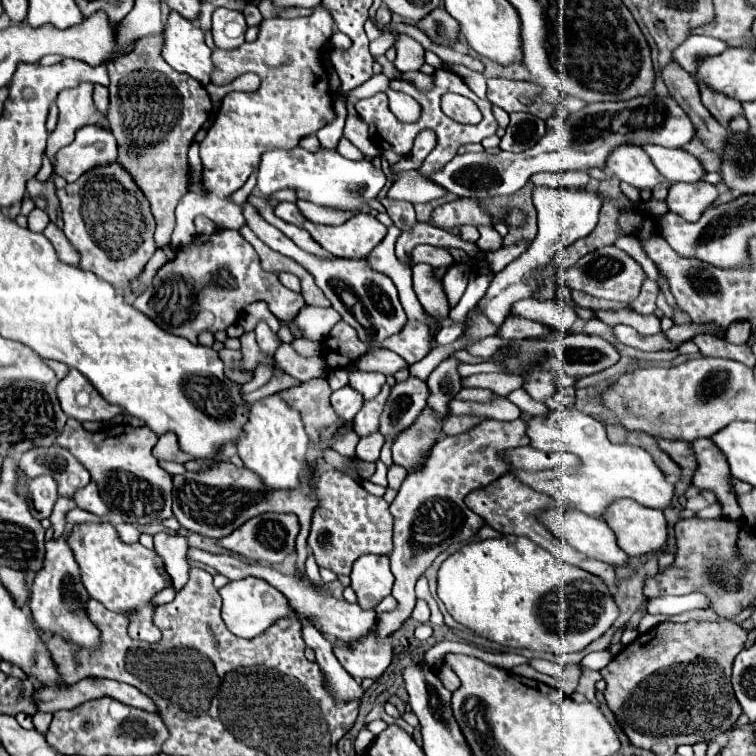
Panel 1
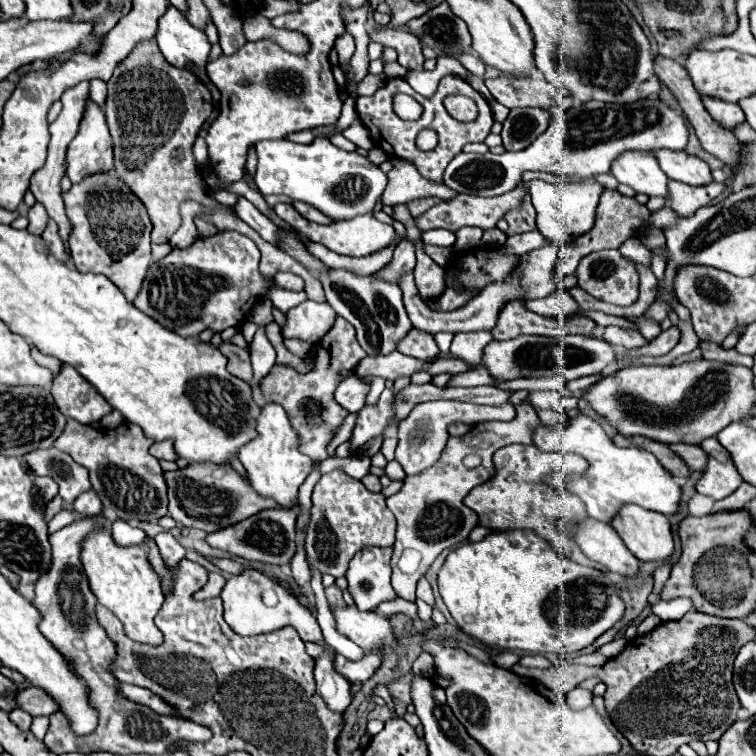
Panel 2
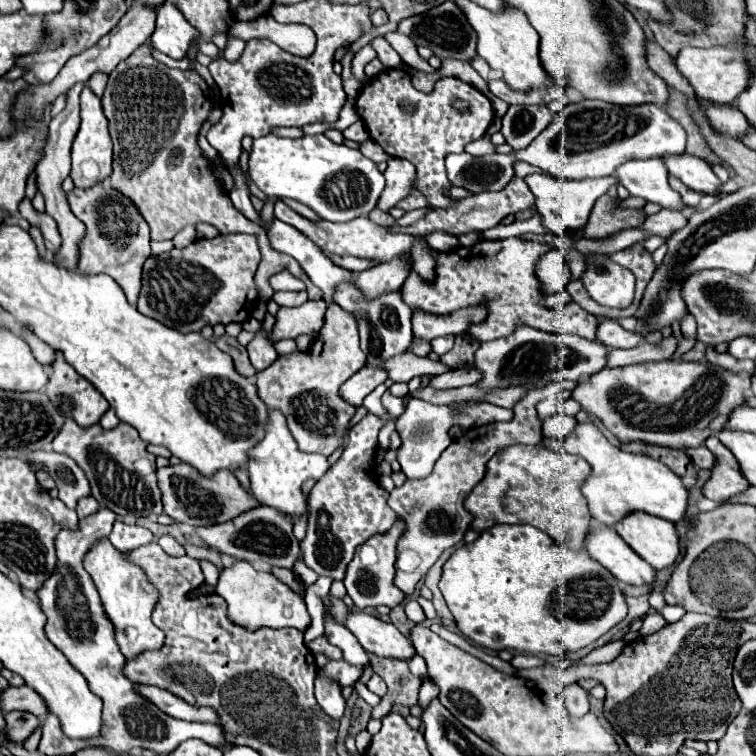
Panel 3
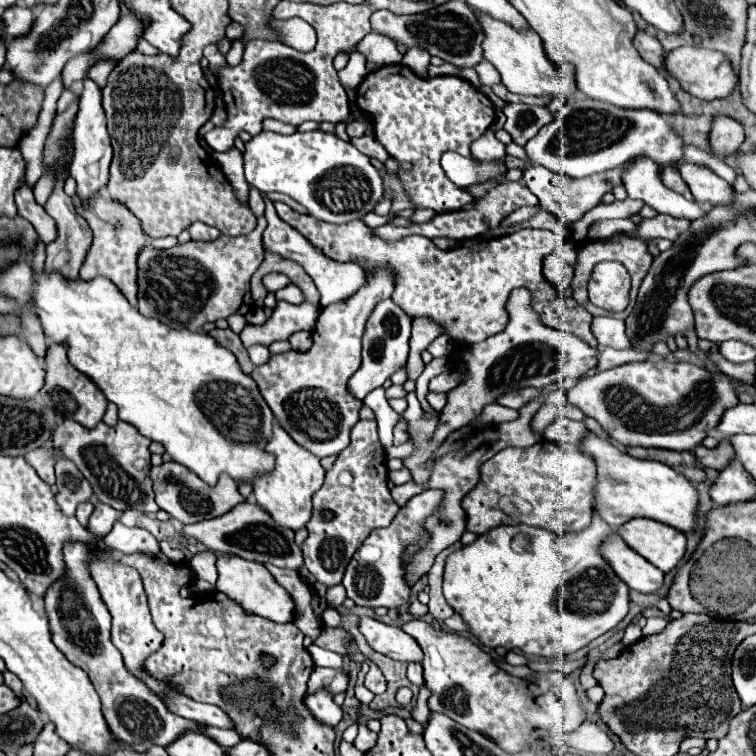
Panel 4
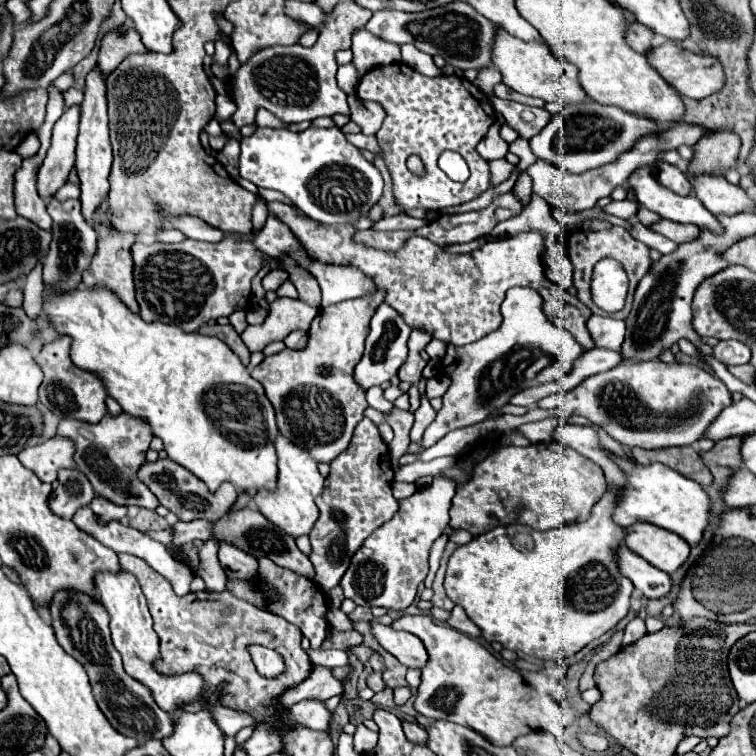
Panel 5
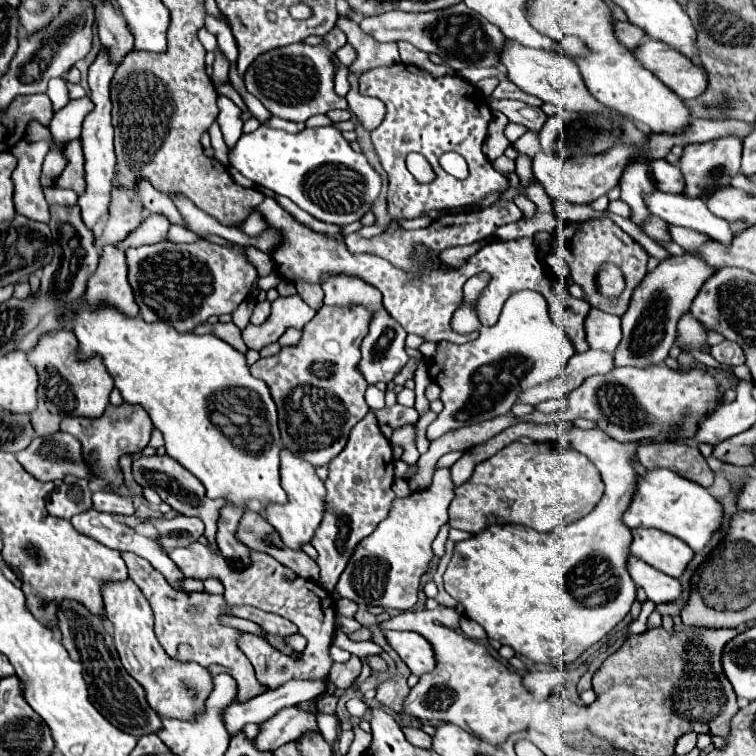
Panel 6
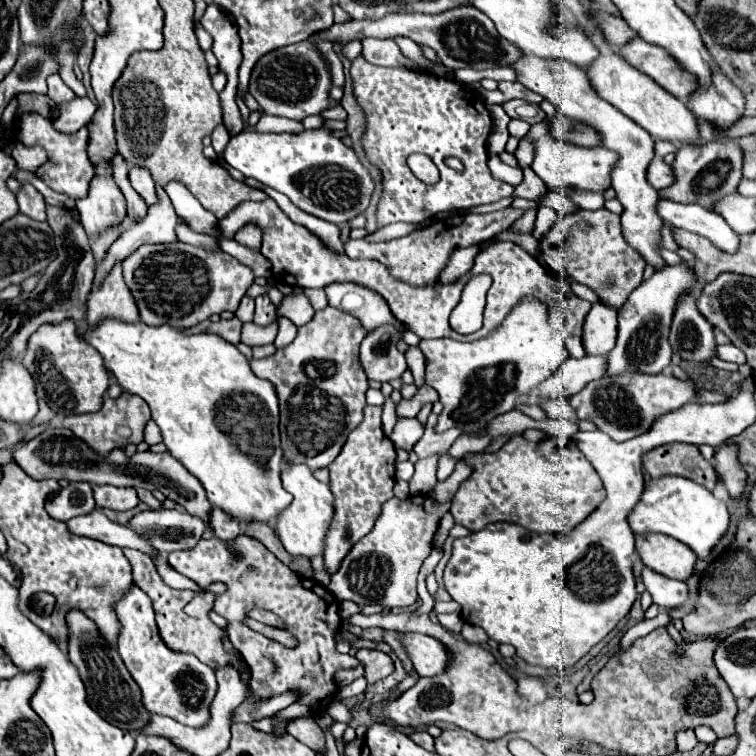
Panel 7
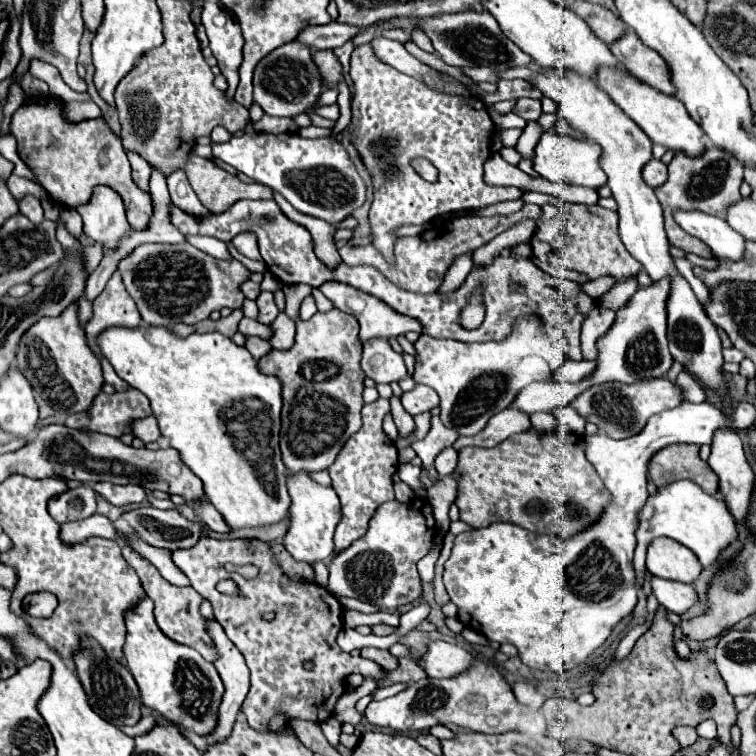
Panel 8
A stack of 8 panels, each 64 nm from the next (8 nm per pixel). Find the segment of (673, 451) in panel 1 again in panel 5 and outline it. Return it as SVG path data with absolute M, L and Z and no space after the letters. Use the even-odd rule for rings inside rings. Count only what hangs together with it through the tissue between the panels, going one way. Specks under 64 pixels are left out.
M740 436L718 440L710 452L700 452L700 456L704 462L716 462L718 466L728 466L732 470L744 468L744 462L740 460L740 440Z

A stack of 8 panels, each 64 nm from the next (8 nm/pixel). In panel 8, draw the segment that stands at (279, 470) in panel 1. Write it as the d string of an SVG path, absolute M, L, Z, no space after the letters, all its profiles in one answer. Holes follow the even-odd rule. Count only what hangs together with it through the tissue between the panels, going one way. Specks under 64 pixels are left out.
M296 472L286 476L286 486L292 496L292 506L288 512L288 530L284 534L284 548L296 560L304 560L308 564L316 560L328 560L332 554L332 536L340 518L340 500L332 488L320 486L310 478L308 472Z

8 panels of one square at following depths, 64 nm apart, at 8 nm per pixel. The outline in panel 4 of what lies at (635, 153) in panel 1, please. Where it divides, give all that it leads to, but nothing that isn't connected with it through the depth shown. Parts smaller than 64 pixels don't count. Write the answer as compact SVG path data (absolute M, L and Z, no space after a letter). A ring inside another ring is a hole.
M640 158L632 162L622 174L622 184L630 198L644 200L660 214L670 214L688 220L704 216L704 210L698 206L698 202L690 202L678 192L664 186L662 166L654 160Z

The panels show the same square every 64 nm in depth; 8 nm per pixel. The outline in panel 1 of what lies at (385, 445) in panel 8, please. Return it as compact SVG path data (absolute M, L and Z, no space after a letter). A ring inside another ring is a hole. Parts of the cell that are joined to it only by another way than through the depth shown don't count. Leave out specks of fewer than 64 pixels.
M384 384L380 394L372 400L364 400L360 412L356 414L354 422L356 422L356 432L360 436L368 436L372 432L376 432L378 424L380 424L380 408L384 408L384 400L388 398L388 392L390 392L390 386ZM324 472L318 482L318 496L320 504L314 510L312 530L308 536L308 546L314 552L318 566L330 568L336 574L350 574L352 564L364 554L388 556L392 552L392 514L388 510L388 502L368 494L354 478L346 478L340 472Z

